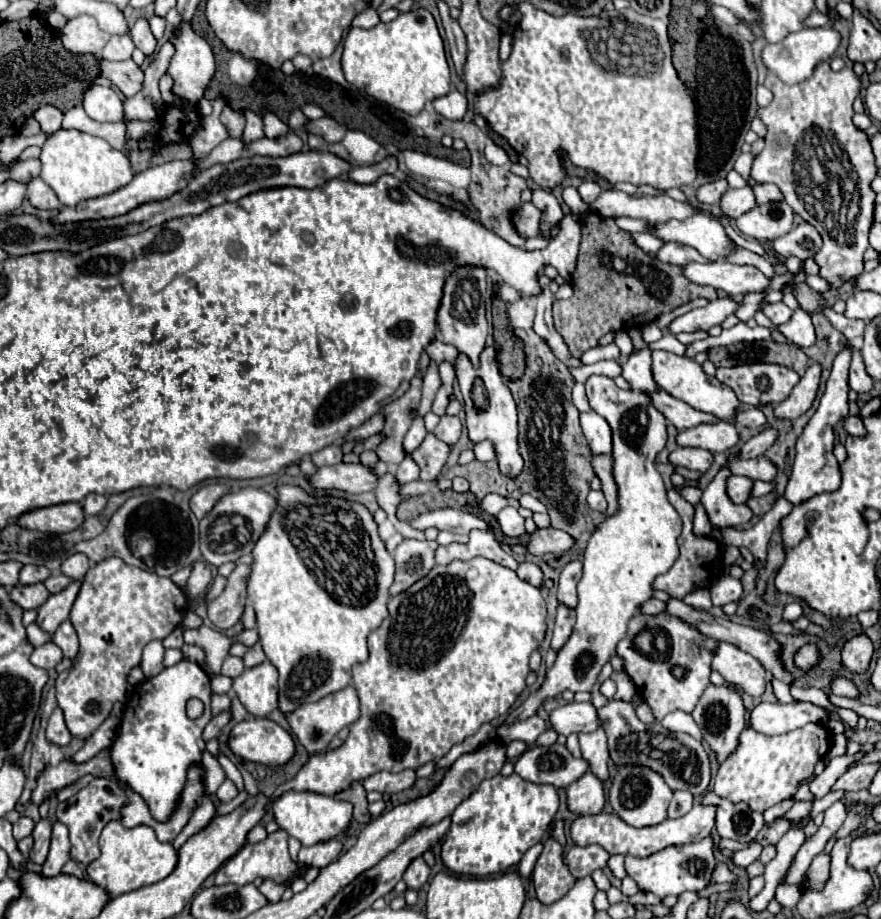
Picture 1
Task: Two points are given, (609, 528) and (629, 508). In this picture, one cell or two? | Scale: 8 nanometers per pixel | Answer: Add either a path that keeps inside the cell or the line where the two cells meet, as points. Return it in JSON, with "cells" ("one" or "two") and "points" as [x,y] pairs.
{"cells":"one","points":[[621,520]]}

